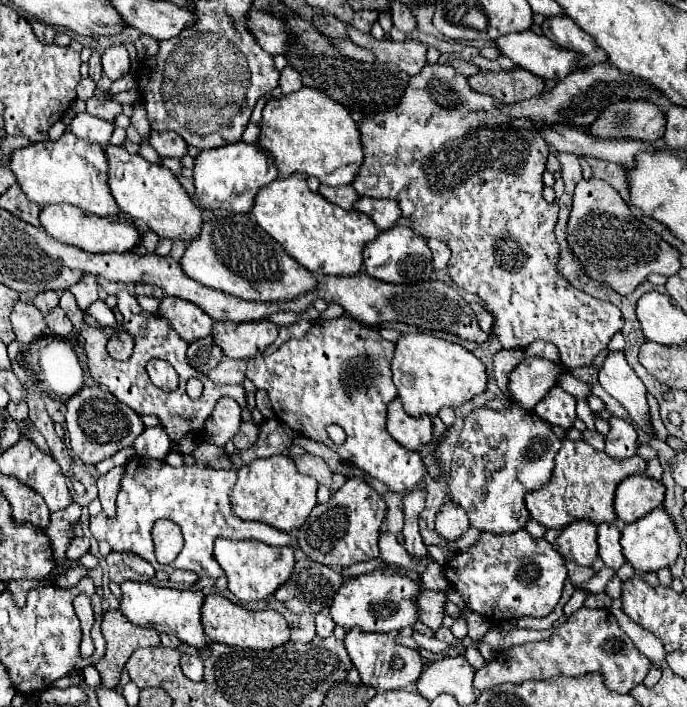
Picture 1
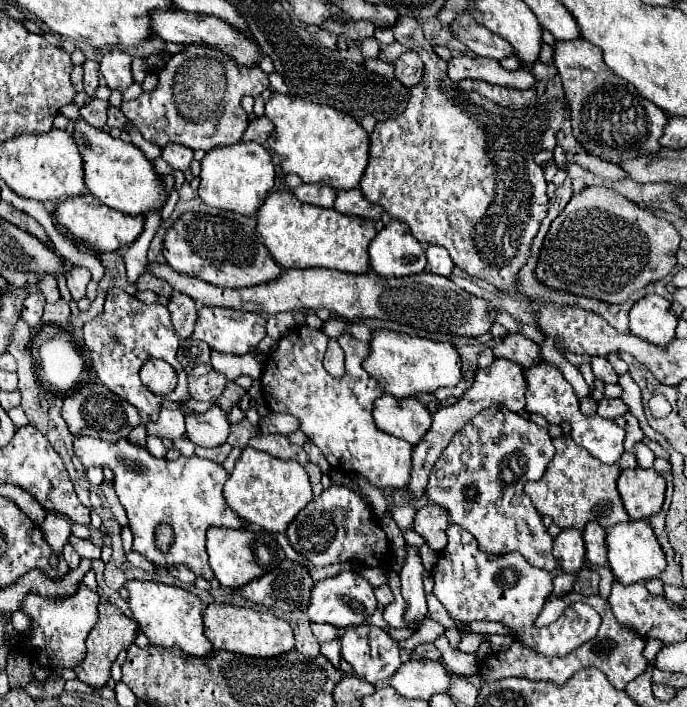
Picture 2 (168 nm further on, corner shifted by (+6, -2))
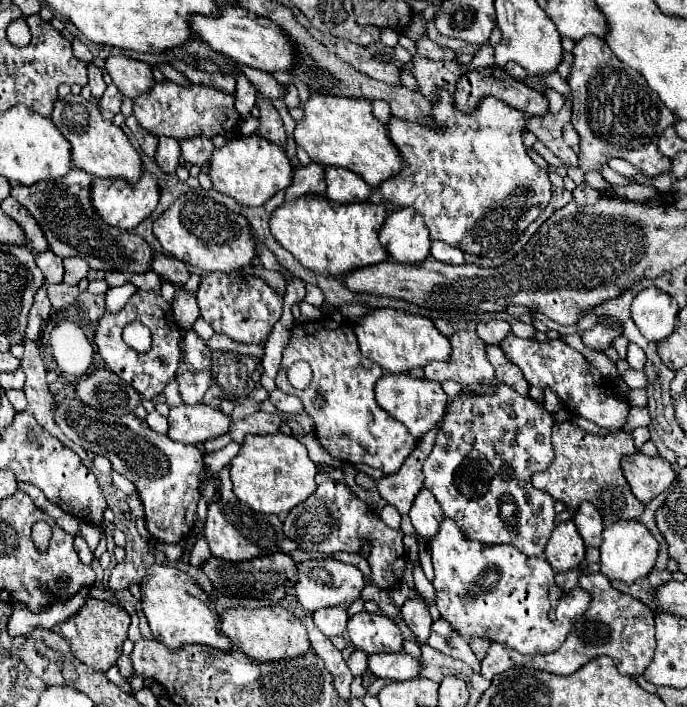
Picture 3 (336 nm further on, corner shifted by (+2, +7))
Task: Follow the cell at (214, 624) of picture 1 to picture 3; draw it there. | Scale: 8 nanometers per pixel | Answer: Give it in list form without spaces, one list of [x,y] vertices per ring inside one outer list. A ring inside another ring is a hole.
[[[233,607],[233,609],[225,609],[219,615],[219,621],[221,621],[221,631],[231,639],[231,643],[239,647],[245,655],[253,657],[255,661],[289,659],[303,655],[309,649],[305,625],[283,607],[259,607],[259,609]]]

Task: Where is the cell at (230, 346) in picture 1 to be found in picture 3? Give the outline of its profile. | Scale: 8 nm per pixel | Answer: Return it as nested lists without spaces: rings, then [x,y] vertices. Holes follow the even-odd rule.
[[[203,273],[197,289],[201,317],[215,333],[227,335],[237,343],[265,343],[273,325],[281,317],[283,297],[275,293],[263,279],[247,273]]]

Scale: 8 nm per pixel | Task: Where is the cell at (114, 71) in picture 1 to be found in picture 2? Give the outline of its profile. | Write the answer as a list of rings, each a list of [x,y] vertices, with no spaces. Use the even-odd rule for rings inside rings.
[[[111,50],[109,54],[103,56],[99,62],[101,74],[107,80],[107,86],[111,90],[127,90],[133,84],[133,74],[131,74],[131,56],[121,50]]]

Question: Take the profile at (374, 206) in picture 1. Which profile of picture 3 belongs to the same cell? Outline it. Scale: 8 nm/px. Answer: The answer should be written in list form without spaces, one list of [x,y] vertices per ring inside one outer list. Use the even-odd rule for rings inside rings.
[[[325,167],[325,181],[325,195],[335,203],[363,203],[373,191],[371,185],[365,185],[365,181],[361,181],[361,177],[349,169]]]

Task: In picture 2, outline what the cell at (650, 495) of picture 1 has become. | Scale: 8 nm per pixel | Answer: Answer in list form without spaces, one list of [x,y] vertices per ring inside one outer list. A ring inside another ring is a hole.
[[[653,468],[623,470],[617,480],[619,494],[631,520],[645,520],[657,514],[665,498],[665,478]]]

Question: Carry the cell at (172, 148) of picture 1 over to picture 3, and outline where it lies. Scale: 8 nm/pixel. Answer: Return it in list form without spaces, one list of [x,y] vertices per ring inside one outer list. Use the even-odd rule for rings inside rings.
[[[207,137],[185,139],[185,141],[181,141],[179,145],[181,145],[183,163],[187,163],[187,165],[203,165],[205,161],[211,159],[213,143],[211,143]]]

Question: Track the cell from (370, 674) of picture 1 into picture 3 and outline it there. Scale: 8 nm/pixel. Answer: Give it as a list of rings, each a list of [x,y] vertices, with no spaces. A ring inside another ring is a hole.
[[[361,611],[353,615],[349,619],[349,641],[367,655],[403,651],[403,637],[399,627],[383,613]]]

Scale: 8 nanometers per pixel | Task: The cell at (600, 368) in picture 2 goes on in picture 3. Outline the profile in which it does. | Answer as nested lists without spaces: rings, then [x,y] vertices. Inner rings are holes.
[[[595,325],[591,331],[583,331],[581,333],[581,341],[587,349],[597,351],[597,353],[605,353],[605,349],[613,343],[613,339],[621,335],[619,327],[607,327],[607,325]]]

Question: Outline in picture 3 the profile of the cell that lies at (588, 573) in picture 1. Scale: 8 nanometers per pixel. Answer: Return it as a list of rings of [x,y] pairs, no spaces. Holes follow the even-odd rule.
[[[499,383],[493,395],[459,395],[447,409],[441,423],[435,447],[423,465],[425,487],[435,495],[445,515],[457,521],[459,529],[485,545],[513,545],[527,557],[543,555],[545,545],[555,529],[553,497],[531,485],[531,475],[535,471],[545,471],[553,461],[551,447],[551,427],[553,417],[533,399],[521,397],[511,387]]]

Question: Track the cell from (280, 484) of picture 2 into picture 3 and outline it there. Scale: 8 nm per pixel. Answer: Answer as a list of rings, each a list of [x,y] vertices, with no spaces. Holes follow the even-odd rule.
[[[277,433],[277,435],[247,435],[239,455],[231,461],[231,481],[233,493],[253,511],[267,515],[289,513],[295,505],[305,501],[315,489],[317,467],[307,455],[307,449],[295,437]]]

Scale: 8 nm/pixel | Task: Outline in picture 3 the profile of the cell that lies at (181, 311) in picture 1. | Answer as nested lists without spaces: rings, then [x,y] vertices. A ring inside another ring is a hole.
[[[177,289],[171,307],[173,307],[173,317],[181,329],[191,329],[191,325],[199,319],[199,305],[195,293]]]

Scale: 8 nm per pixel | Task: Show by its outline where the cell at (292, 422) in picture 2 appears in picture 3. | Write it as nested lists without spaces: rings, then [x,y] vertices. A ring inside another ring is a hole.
[[[275,389],[275,391],[269,395],[269,401],[271,401],[271,403],[275,405],[275,409],[281,411],[281,413],[287,413],[287,415],[299,415],[299,413],[303,413],[301,401],[299,401],[297,397],[293,397],[293,395],[287,395],[287,393],[279,391],[279,389]]]

